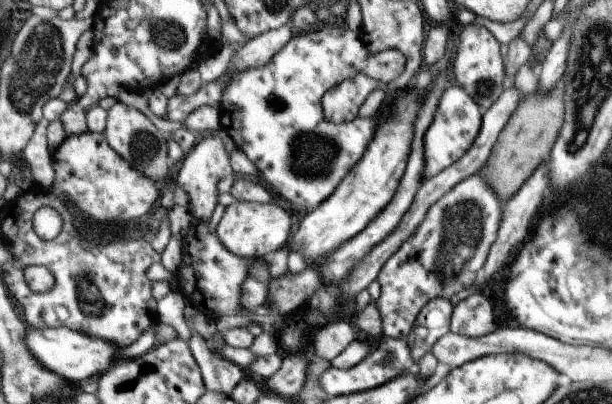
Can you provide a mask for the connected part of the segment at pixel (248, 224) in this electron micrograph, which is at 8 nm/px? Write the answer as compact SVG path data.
M236 200L225 207L216 232L221 242L237 256L247 261L268 259L274 251L288 245L292 231L290 213L276 203L249 202Z

